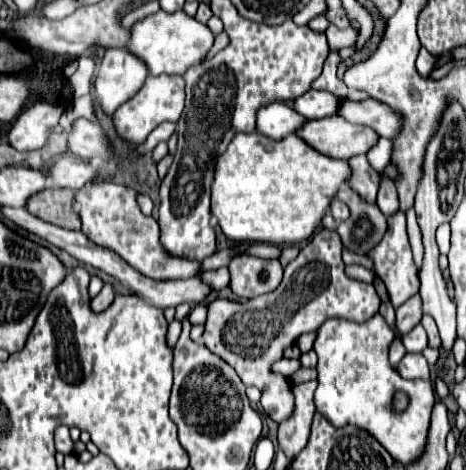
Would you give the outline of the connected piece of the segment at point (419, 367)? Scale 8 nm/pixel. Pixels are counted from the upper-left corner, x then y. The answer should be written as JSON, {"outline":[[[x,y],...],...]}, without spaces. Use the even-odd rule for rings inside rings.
{"outline":[[[406,353],[398,365],[398,373],[404,379],[430,379],[430,369],[422,353]]]}

